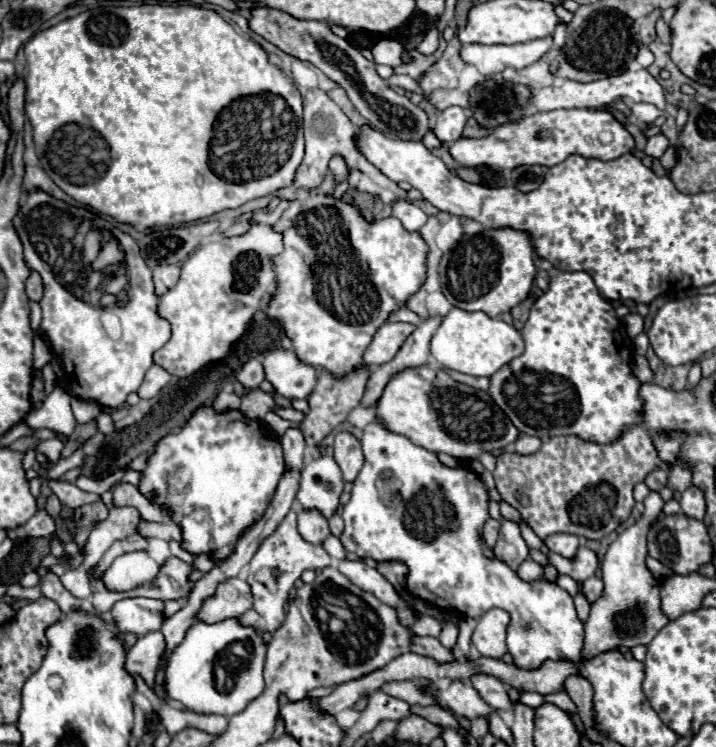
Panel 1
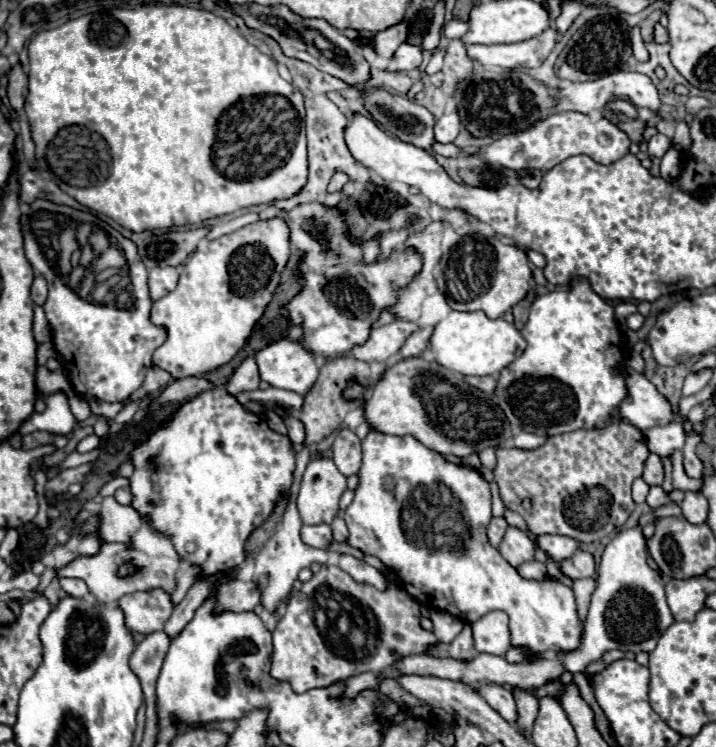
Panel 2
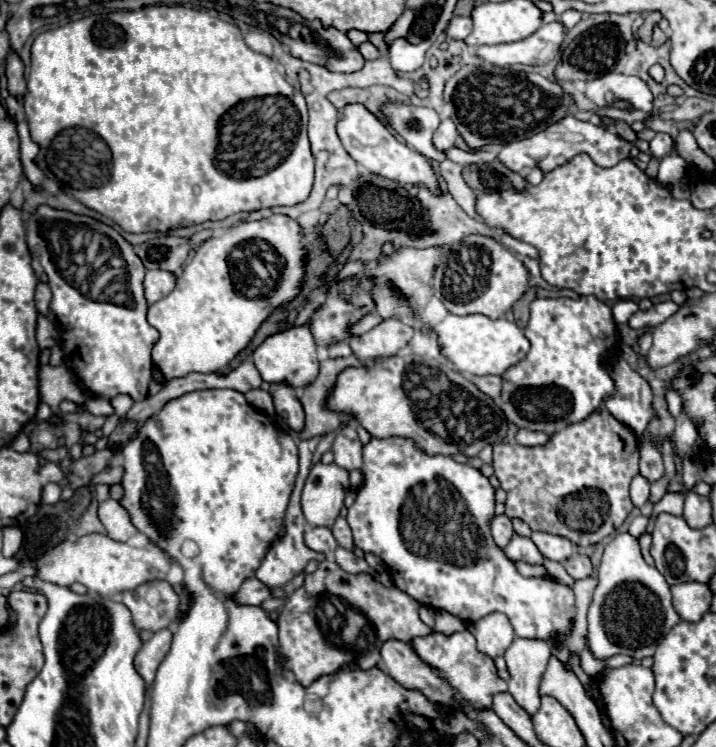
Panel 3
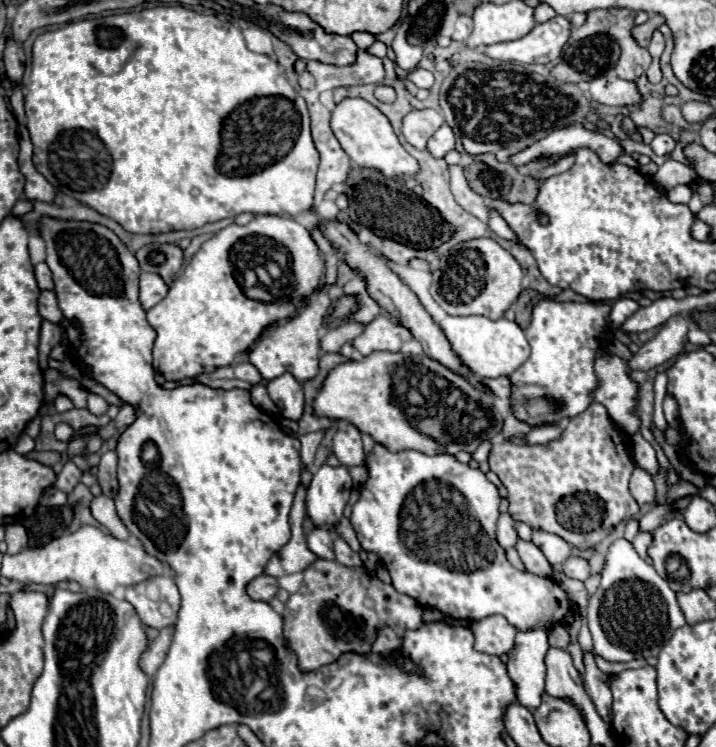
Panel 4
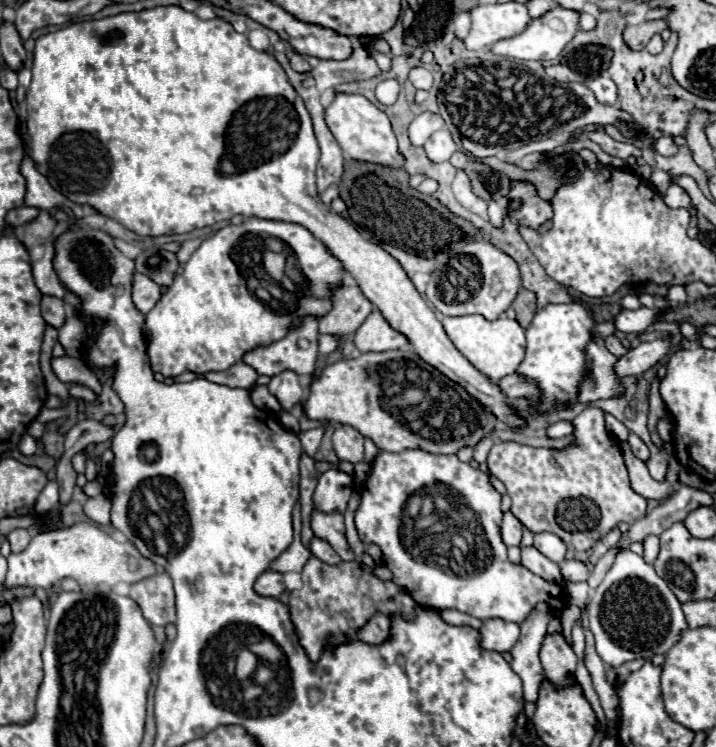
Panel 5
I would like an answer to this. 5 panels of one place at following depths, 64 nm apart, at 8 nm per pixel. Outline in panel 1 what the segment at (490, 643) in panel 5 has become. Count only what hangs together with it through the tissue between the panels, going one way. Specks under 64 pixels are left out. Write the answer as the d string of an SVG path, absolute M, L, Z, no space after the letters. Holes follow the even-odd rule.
M488 610L480 616L472 634L472 644L486 658L502 658L506 654L506 630L510 614L504 610Z

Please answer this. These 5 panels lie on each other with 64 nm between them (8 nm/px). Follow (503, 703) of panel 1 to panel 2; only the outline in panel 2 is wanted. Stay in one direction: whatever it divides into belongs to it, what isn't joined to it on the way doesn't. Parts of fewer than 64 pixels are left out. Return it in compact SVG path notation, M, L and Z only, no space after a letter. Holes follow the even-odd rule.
M480 684L478 692L484 696L484 700L488 700L488 704L496 712L500 712L500 716L504 716L504 720L508 720L510 724L512 720L516 720L516 702L510 690L498 684Z

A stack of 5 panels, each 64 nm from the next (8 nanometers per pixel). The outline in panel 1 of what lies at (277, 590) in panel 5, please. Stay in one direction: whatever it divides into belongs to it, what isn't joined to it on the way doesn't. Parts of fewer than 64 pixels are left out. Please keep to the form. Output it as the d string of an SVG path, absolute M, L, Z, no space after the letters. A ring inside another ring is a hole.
M230 578L218 584L214 596L206 598L196 612L194 620L204 624L216 624L226 618L238 618L252 608L252 592L240 578Z

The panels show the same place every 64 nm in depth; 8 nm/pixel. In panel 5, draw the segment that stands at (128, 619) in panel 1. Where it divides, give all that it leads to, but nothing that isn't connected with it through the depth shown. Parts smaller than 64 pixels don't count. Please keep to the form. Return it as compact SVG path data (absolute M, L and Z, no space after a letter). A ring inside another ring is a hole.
M154 574L130 586L128 594L142 610L152 626L166 626L176 622L176 596L168 574Z

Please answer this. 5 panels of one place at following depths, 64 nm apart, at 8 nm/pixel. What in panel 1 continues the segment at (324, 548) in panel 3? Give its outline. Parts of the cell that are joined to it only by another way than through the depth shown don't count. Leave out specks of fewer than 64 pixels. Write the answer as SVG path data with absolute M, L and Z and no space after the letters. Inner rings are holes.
M298 510L298 532L304 540L312 544L322 544L324 538L330 534L328 520L318 510Z

